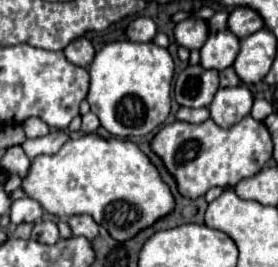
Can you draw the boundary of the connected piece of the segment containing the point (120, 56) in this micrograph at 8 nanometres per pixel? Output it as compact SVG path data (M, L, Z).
M112 41L96 53L88 71L90 91L86 99L108 133L116 137L140 137L166 121L174 77L174 59L168 49L154 43Z

